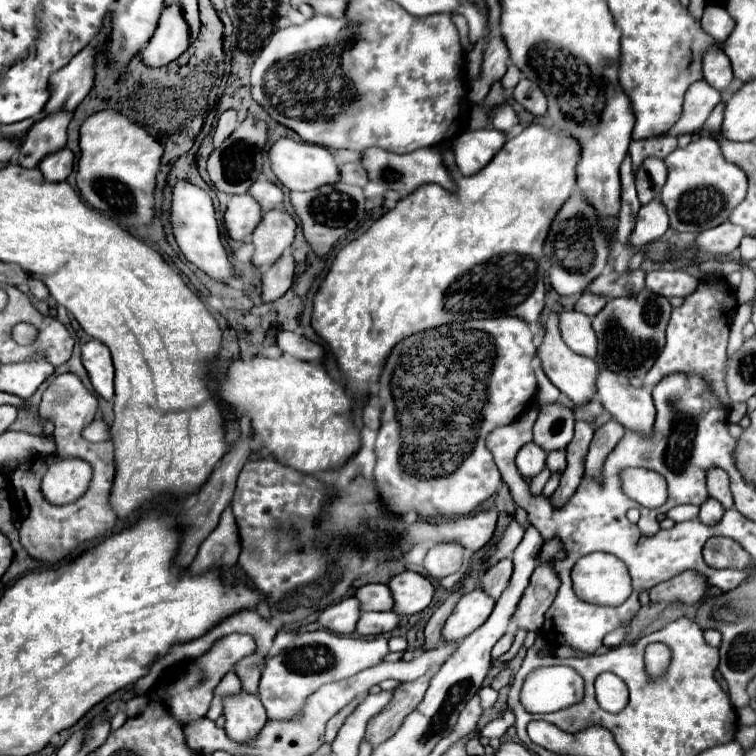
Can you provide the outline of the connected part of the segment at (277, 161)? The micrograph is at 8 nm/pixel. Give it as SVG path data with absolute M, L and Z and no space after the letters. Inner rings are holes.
M280 139L270 149L270 161L272 161L274 175L290 191L314 191L314 189L320 189L322 185L334 185L340 181L340 167L336 165L334 155L330 153L330 149L322 145Z

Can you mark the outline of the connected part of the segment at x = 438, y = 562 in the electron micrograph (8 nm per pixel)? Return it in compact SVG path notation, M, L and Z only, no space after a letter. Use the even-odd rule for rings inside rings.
M438 543L434 545L426 559L424 569L432 579L444 579L452 573L456 573L462 567L462 547L454 543Z

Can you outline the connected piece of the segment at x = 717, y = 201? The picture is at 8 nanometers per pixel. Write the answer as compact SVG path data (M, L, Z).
M698 137L686 147L678 147L664 163L668 167L668 181L662 187L660 199L668 209L670 227L676 231L700 233L722 225L746 197L746 173L722 157L722 151L712 137Z

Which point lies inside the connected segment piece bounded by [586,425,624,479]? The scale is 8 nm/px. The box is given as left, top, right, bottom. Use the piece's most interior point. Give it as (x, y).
(605, 439)

